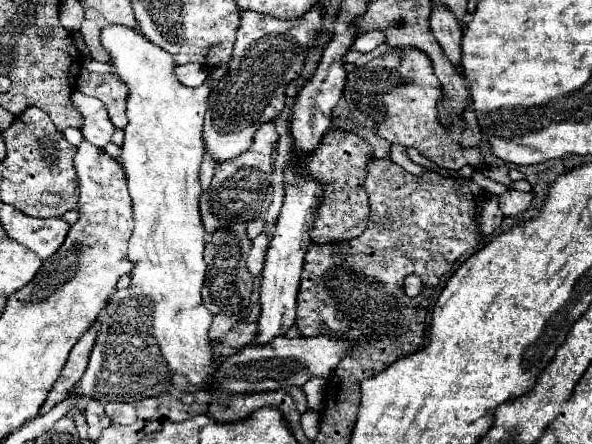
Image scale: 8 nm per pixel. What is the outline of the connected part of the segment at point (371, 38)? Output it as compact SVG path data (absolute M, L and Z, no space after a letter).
M369 31L369 33L361 33L357 35L357 43L353 43L351 51L357 51L357 53L367 53L367 51L373 51L377 45L385 43L383 39L383 33L381 31Z

